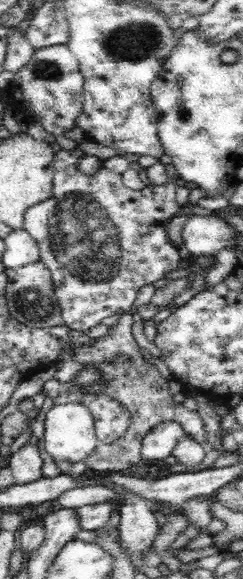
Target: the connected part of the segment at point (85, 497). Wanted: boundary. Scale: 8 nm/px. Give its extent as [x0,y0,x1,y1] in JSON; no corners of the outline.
[55,485,123,509]

